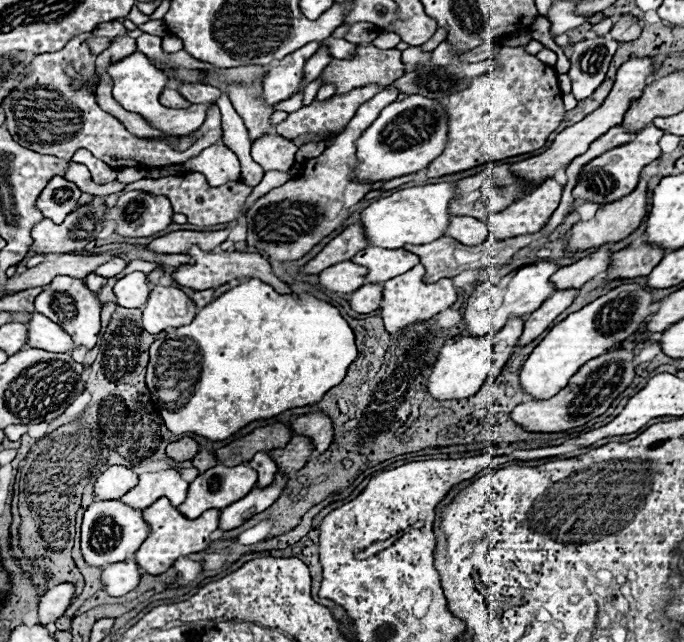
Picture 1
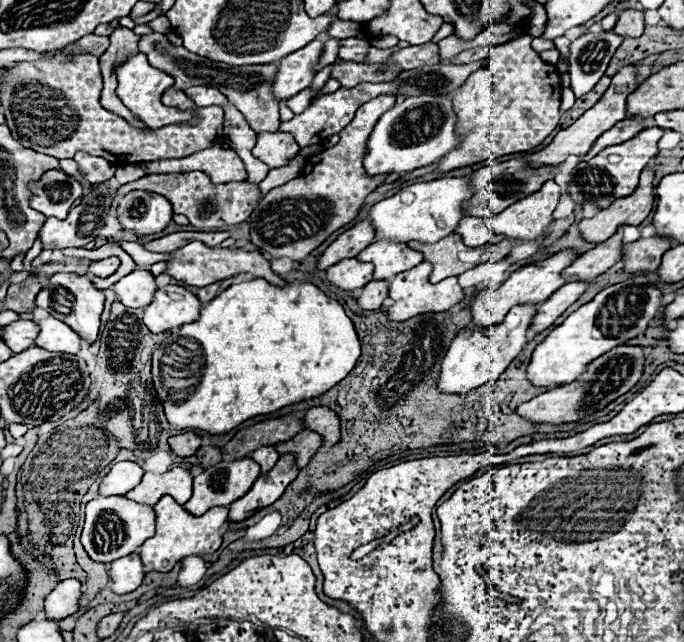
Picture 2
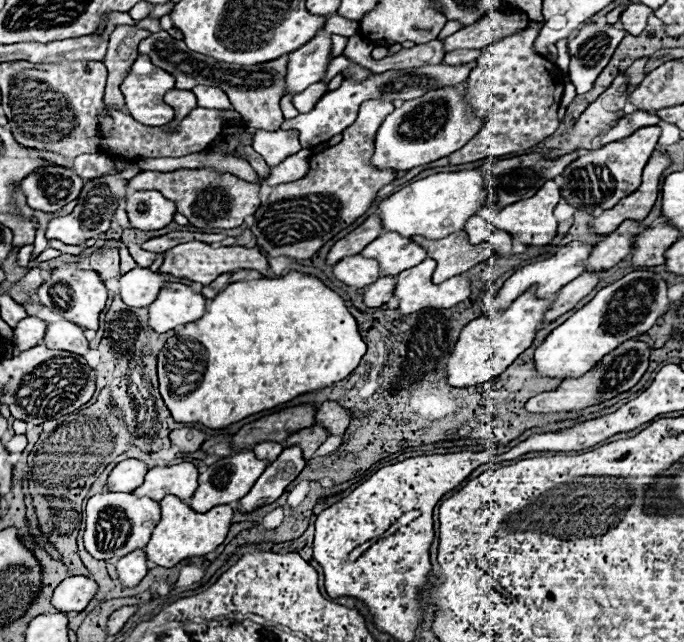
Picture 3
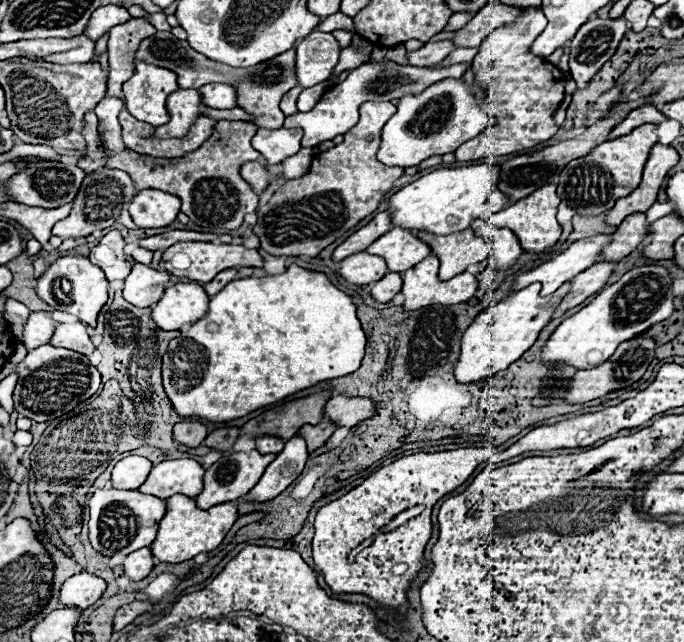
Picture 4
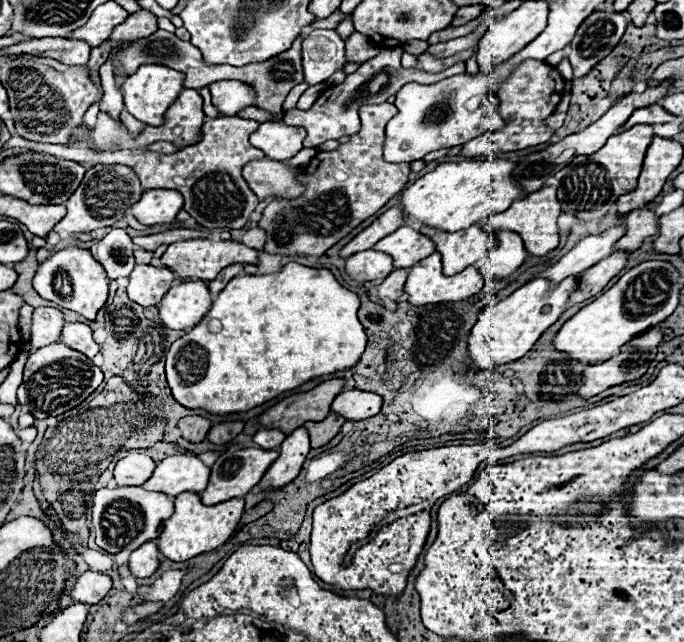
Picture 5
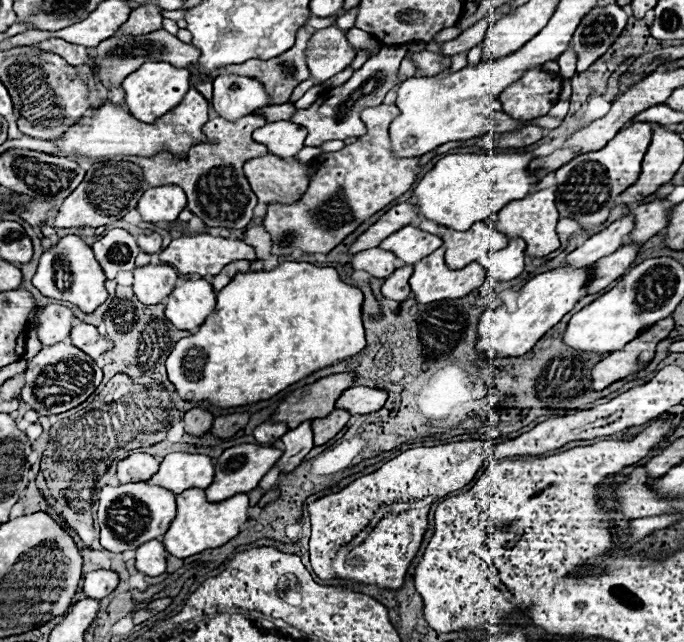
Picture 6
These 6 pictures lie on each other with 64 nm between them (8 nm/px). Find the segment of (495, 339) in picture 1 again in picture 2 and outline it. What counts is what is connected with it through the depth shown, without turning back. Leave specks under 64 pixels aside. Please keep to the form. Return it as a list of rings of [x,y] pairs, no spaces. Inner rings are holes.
[[[518,304],[504,316],[500,324],[492,324],[486,328],[470,324],[468,328],[462,328],[458,336],[452,340],[446,356],[442,358],[438,390],[440,392],[470,392],[474,388],[488,384],[490,380],[496,380],[528,344],[526,332],[536,312],[538,312],[538,304]]]

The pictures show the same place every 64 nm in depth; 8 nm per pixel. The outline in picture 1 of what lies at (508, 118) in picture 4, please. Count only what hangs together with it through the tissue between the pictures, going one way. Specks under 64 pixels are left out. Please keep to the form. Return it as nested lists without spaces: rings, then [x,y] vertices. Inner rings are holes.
[[[502,46],[494,58],[498,62],[496,70],[492,70],[486,76],[474,78],[468,88],[452,94],[448,98],[446,108],[448,108],[448,116],[452,116],[452,144],[444,150],[442,156],[438,156],[428,166],[430,178],[464,172],[474,166],[482,166],[490,160],[502,160],[502,158],[538,150],[544,146],[548,136],[562,122],[562,116],[564,116],[562,96],[560,96],[560,88],[558,88],[556,70],[552,66],[546,66],[536,56],[528,54],[526,46],[512,46],[512,48]]]

